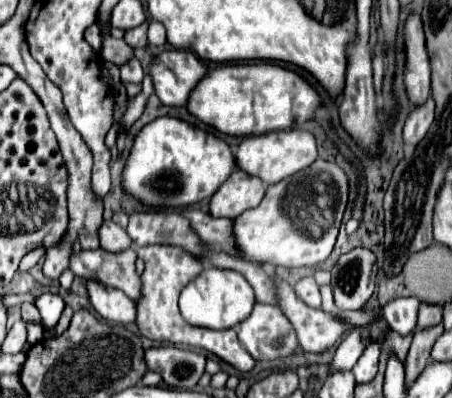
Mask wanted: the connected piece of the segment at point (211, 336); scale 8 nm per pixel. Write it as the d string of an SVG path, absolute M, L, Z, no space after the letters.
M150 245L136 249L138 257L144 259L146 269L142 273L142 299L137 304L136 324L140 333L152 341L160 343L174 343L174 345L190 345L206 349L214 355L218 355L222 361L234 365L238 371L250 371L254 367L254 359L242 349L236 331L214 331L214 329L202 329L188 325L180 311L178 311L178 295L180 291L204 269L204 265L194 259L190 253L172 247L172 245Z

